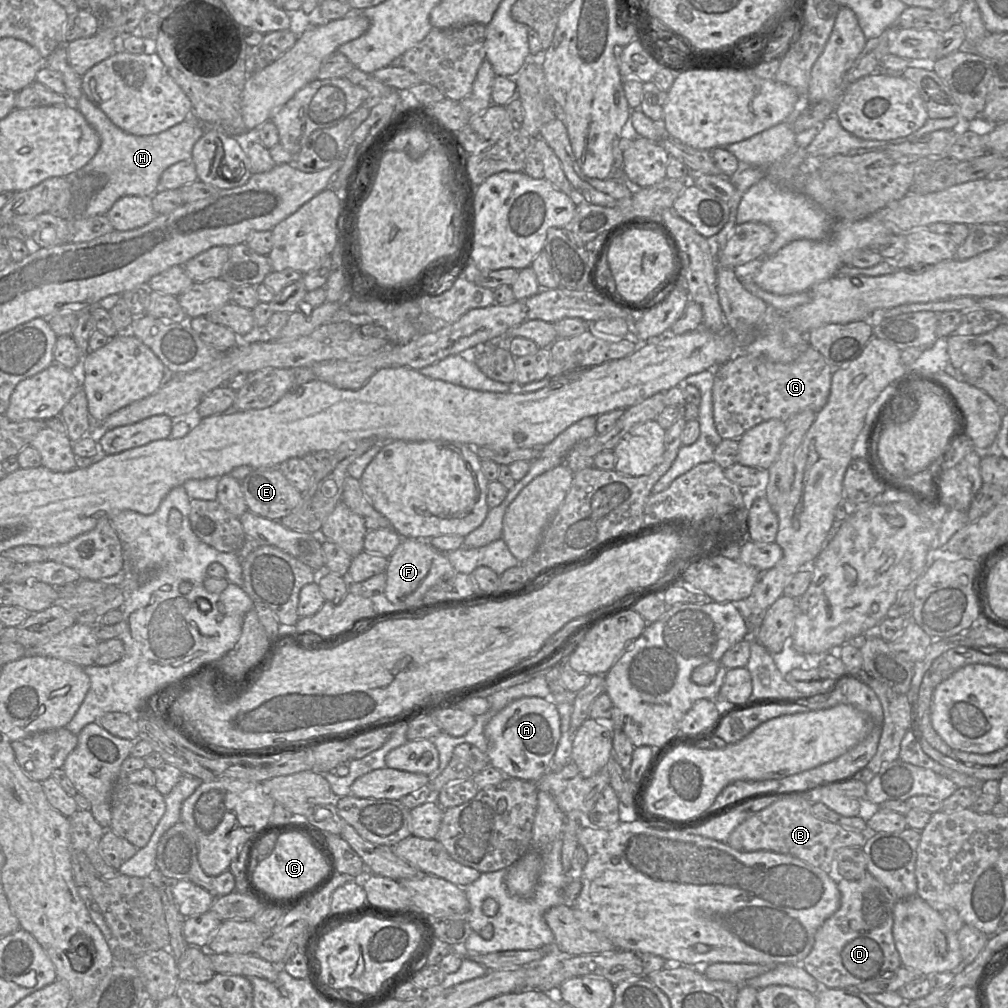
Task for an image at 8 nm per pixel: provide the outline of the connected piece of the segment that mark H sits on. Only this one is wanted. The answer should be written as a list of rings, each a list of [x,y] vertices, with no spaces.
[[[84,93],[73,104],[100,138],[99,150],[83,167],[79,176],[96,175],[103,179],[100,188],[88,198],[80,216],[106,215],[113,204],[125,196],[152,197],[161,189],[159,181],[162,173],[175,163],[191,160],[194,144],[207,129],[205,124],[189,116],[188,119],[166,131],[136,136],[118,128]]]

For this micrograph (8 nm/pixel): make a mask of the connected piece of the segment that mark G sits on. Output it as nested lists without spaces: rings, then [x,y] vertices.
[[[808,346],[790,363],[741,352],[715,368],[712,401],[718,434],[722,439],[739,439],[747,430],[763,421],[787,421],[806,409],[819,412],[830,396],[833,371],[824,356],[812,346]]]

